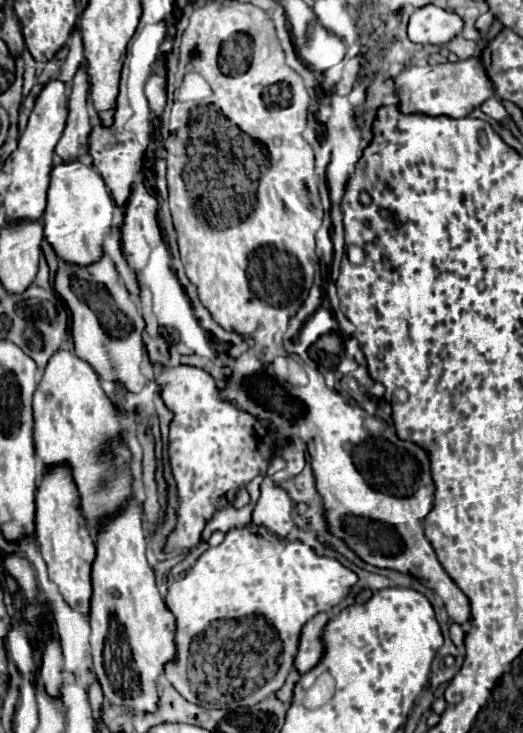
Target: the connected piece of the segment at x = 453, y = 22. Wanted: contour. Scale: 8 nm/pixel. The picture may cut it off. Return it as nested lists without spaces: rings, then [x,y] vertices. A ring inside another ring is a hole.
[[[434,4],[418,8],[408,22],[408,38],[416,44],[446,46],[464,28],[464,20],[456,12],[448,12]]]

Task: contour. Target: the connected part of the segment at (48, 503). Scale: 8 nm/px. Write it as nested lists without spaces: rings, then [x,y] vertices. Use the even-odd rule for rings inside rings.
[[[56,468],[56,472],[48,472],[42,478],[42,484],[36,492],[36,540],[40,544],[42,558],[48,566],[48,576],[64,598],[64,602],[80,612],[82,616],[90,616],[90,598],[92,598],[92,562],[96,558],[96,544],[88,532],[88,526],[80,514],[80,498],[76,496],[76,486],[72,484],[72,476],[64,472],[64,468]]]

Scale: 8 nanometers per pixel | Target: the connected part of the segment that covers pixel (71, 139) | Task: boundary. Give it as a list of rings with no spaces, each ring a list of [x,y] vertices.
[[[78,70],[78,74],[72,80],[70,88],[70,100],[68,100],[68,120],[64,134],[60,142],[56,144],[56,156],[60,162],[72,162],[78,160],[82,154],[88,154],[88,138],[90,138],[90,120],[88,120],[88,76],[84,70]]]

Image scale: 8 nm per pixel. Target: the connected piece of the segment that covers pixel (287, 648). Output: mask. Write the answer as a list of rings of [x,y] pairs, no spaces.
[[[262,526],[234,528],[226,534],[222,546],[206,550],[198,558],[198,562],[186,572],[186,576],[182,580],[172,582],[168,588],[166,606],[176,616],[178,654],[188,656],[188,652],[192,652],[192,640],[196,638],[196,634],[200,634],[214,620],[240,620],[240,616],[268,616],[268,620],[272,620],[274,628],[280,632],[280,640],[284,642],[284,652],[280,654],[280,668],[276,668],[276,676],[272,676],[272,680],[264,680],[264,686],[256,688],[252,696],[240,696],[240,704],[248,704],[248,706],[258,704],[268,696],[268,692],[274,694],[284,684],[288,672],[294,668],[298,640],[304,624],[312,620],[318,612],[330,612],[336,604],[340,604],[348,596],[350,586],[354,586],[356,582],[358,576],[350,568],[342,566],[336,558],[318,556],[302,540],[278,538],[276,534],[272,534]]]

